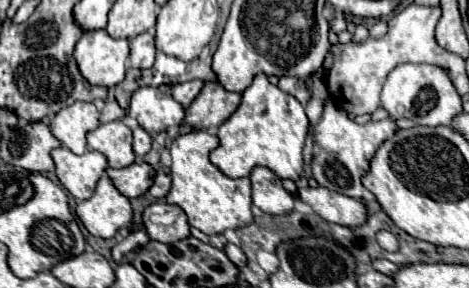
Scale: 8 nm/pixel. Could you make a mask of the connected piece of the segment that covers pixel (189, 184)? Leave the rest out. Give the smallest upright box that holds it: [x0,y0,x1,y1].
[165,130,253,234]

